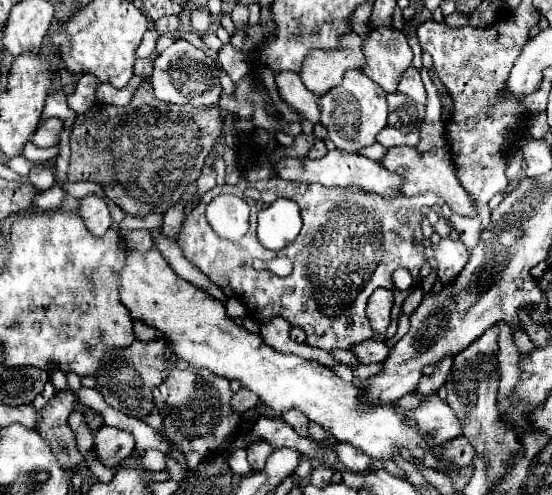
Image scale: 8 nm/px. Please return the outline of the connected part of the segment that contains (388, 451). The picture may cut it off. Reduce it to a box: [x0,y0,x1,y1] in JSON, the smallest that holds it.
[119,246,459,476]

